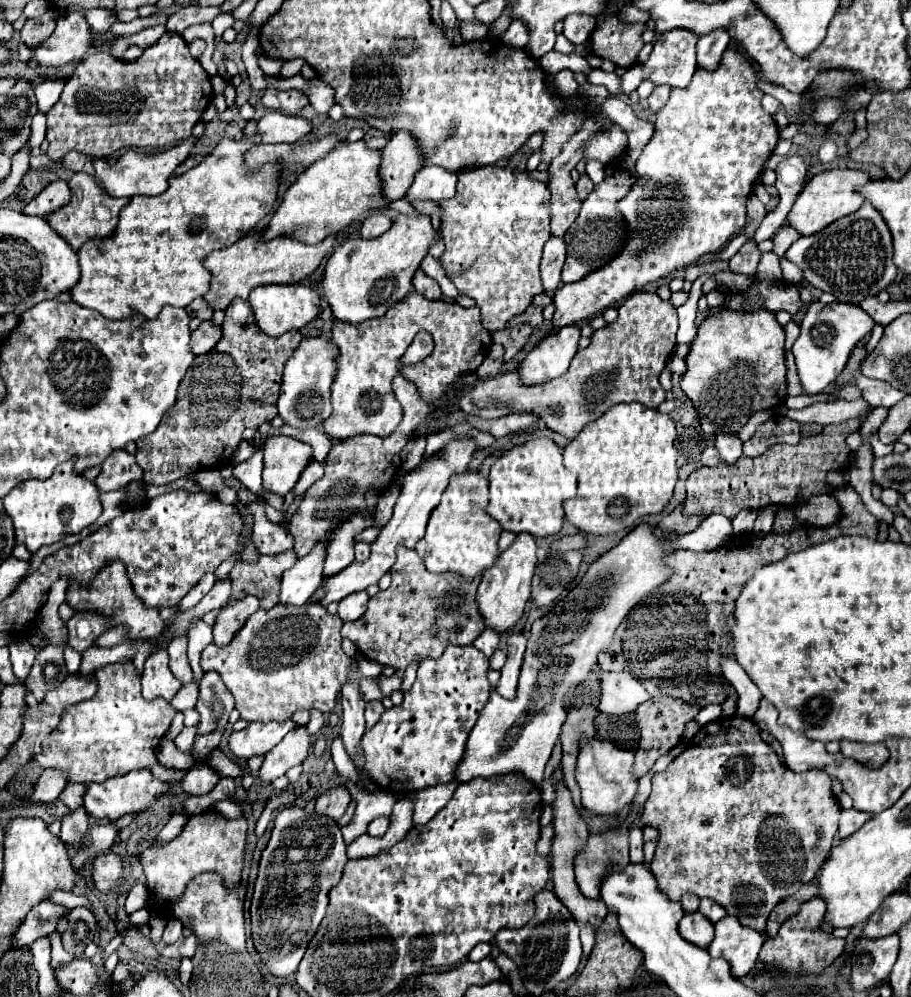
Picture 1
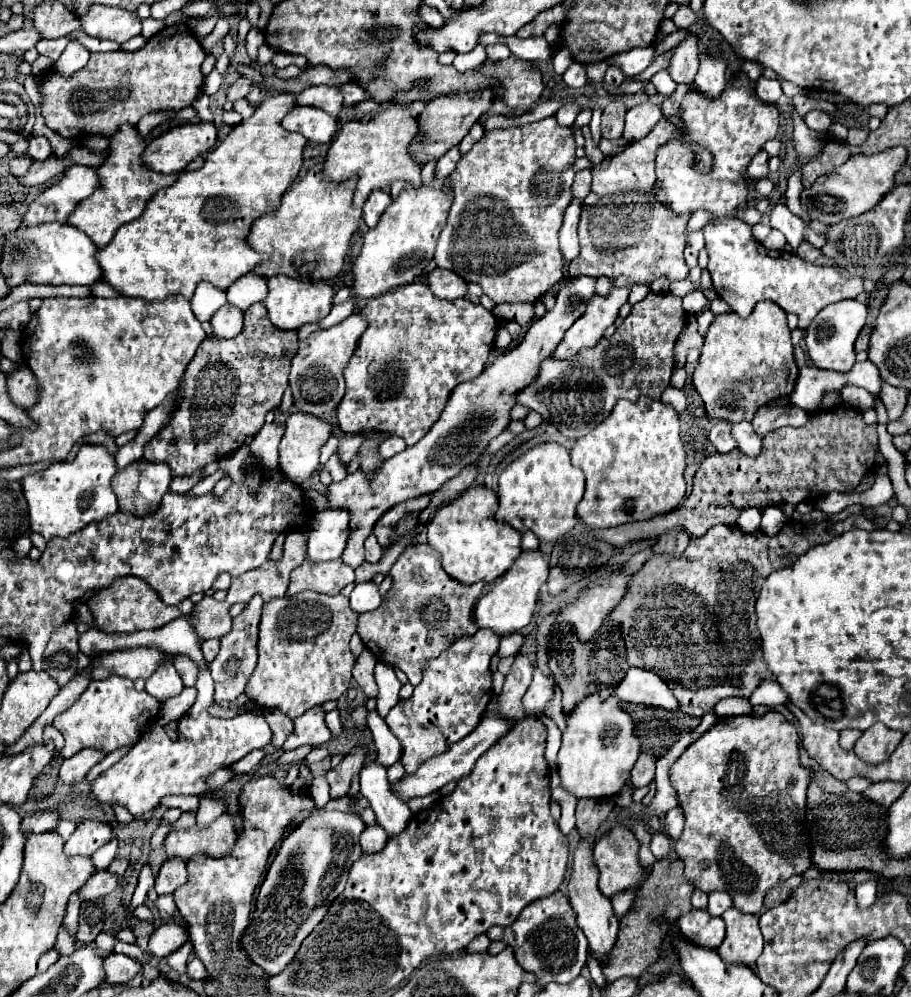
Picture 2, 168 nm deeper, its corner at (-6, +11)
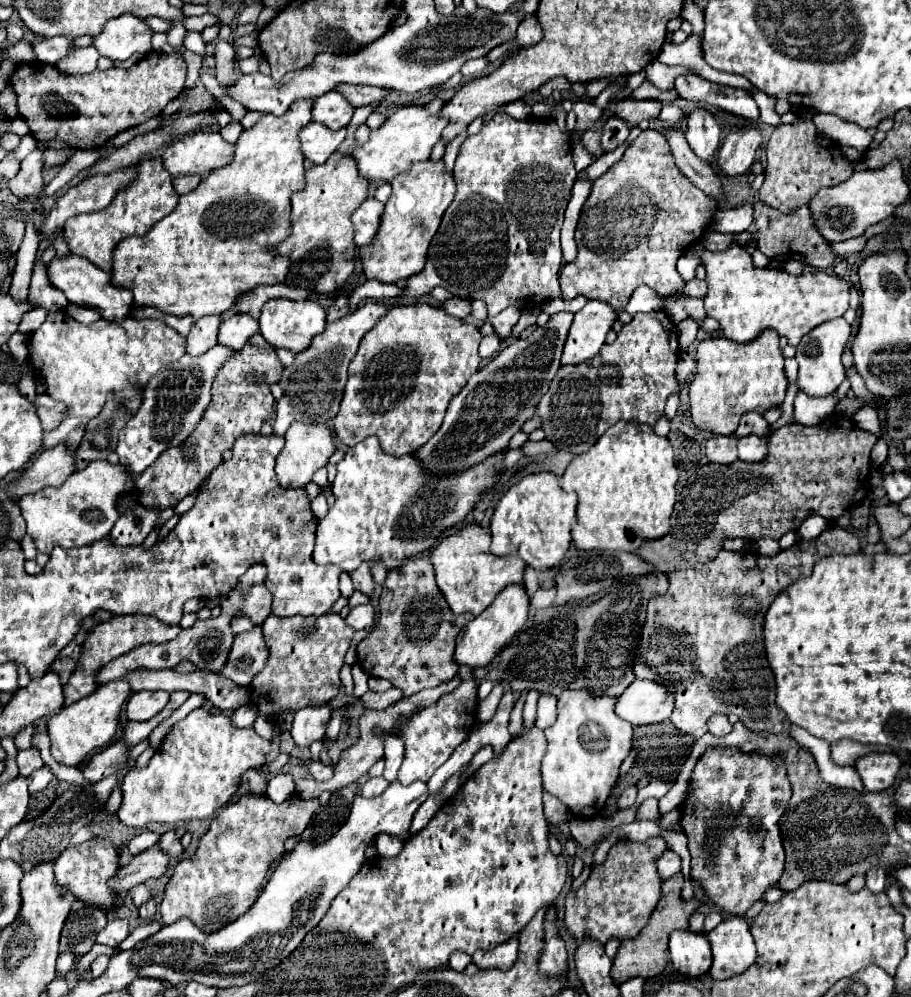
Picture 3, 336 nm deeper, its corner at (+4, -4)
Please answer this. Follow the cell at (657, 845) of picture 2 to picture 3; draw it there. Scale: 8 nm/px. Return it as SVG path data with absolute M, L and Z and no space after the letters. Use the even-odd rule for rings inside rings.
M670 849L656 863L658 863L658 871L660 871L662 879L670 879L676 873L680 873L680 857Z

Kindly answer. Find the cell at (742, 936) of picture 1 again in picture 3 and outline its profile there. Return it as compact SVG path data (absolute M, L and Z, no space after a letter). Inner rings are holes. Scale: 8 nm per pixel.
M732 915L706 933L712 947L712 967L708 975L716 981L744 973L756 959L756 945L744 917Z

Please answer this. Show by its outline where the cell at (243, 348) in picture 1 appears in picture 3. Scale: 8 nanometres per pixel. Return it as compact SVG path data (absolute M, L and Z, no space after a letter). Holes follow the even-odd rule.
M258 333L254 335L242 351L238 351L220 371L212 387L212 403L204 415L204 421L196 427L194 435L186 439L184 445L164 451L152 467L136 477L136 495L146 509L168 509L176 507L186 495L194 493L196 487L216 469L222 461L222 453L230 449L242 433L260 431L262 421L272 415L274 397L270 385L278 383L284 367L280 365L274 347L264 341Z

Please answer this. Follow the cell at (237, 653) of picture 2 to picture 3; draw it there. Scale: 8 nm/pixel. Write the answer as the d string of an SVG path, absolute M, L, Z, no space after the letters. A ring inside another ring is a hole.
M256 627L254 631L240 633L234 639L228 663L220 673L240 685L250 685L254 675L266 665L268 661L268 647L262 635L262 629Z

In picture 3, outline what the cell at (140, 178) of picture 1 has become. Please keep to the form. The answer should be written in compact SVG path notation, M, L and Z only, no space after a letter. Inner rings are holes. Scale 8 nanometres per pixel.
M198 131L192 137L174 141L162 153L164 169L170 175L194 175L194 173L204 175L204 173L210 173L214 169L228 165L232 159L234 159L234 143L228 143L226 139L222 139L218 131Z

